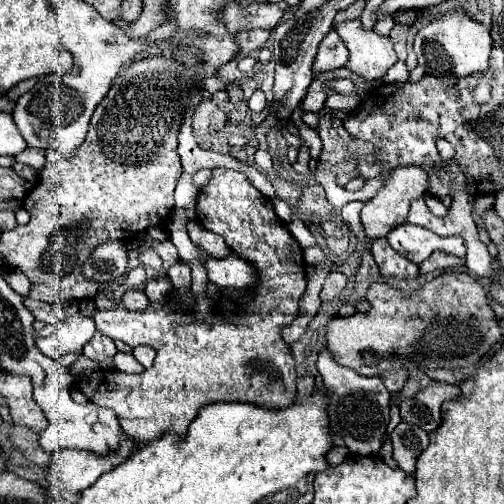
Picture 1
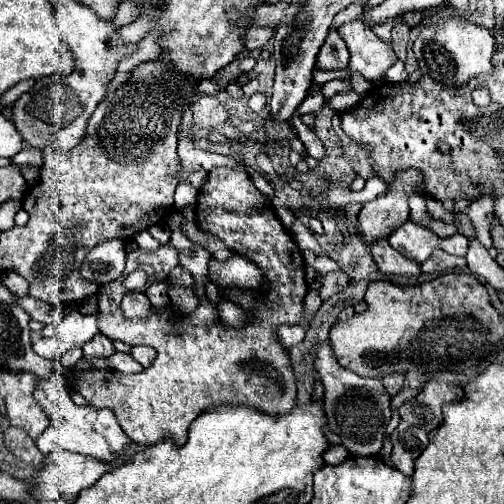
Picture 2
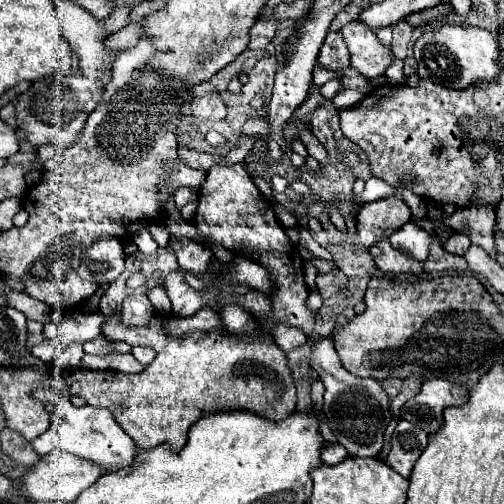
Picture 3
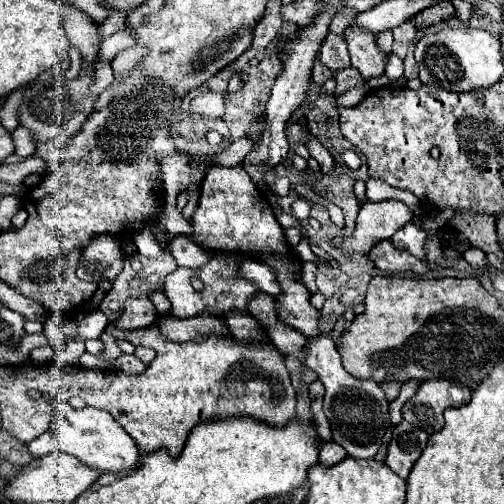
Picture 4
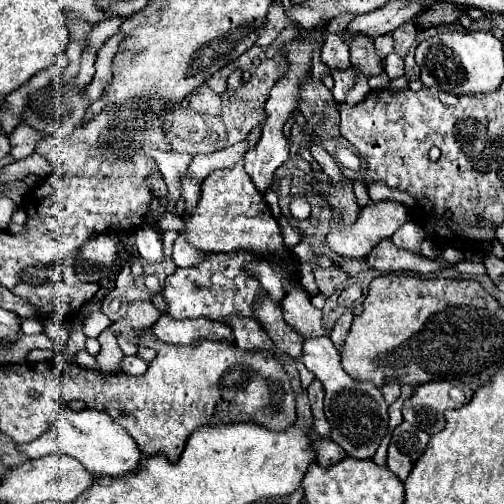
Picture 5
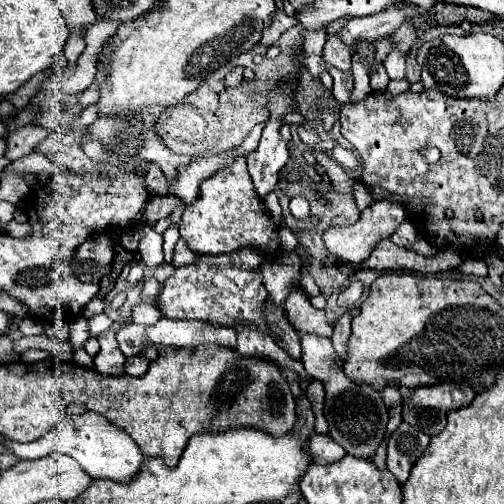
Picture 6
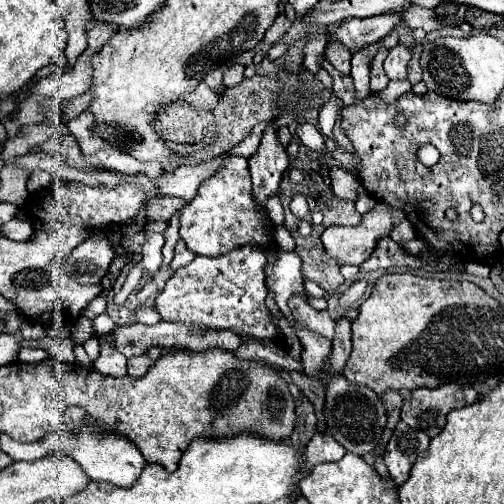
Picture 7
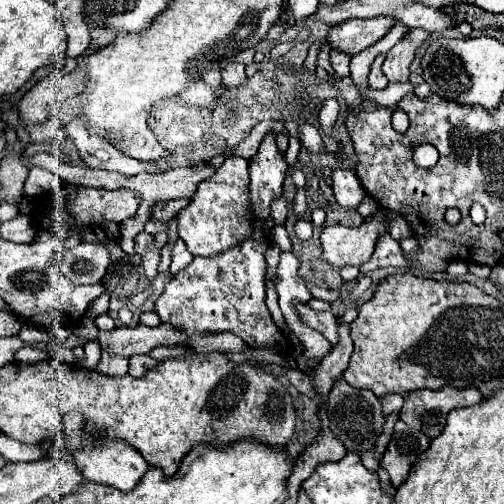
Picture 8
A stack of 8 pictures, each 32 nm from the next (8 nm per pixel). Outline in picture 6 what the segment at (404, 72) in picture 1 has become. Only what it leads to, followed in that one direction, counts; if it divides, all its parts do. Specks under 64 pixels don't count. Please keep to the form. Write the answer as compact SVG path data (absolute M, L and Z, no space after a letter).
M398 50L390 52L388 58L384 60L384 68L386 68L386 72L392 80L394 78L404 78L404 66L406 66L406 56Z

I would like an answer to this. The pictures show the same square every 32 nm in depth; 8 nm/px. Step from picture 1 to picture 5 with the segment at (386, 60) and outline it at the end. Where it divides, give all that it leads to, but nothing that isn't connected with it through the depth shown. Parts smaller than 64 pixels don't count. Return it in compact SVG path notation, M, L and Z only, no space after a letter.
M352 34L350 38L352 40L348 40L348 46L350 46L352 66L360 68L360 72L368 78L380 74L384 68L384 60L378 56L374 48L374 40L366 34Z

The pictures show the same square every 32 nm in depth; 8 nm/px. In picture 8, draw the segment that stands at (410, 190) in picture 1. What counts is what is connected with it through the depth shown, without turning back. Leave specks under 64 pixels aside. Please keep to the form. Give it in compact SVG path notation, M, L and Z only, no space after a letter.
M380 208L376 214L364 218L362 226L326 226L320 234L324 246L324 258L334 266L360 266L370 260L374 244L380 234L388 232L390 212Z

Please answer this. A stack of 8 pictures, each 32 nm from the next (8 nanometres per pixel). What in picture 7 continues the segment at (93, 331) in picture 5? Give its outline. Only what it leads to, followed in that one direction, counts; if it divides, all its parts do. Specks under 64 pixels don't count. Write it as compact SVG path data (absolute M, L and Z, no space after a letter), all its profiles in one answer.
M100 314L100 316L96 316L96 318L92 320L92 330L94 330L94 334L96 334L96 336L106 334L106 332L114 330L114 322L112 322L106 314Z

